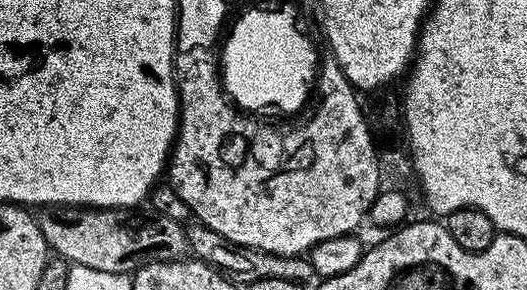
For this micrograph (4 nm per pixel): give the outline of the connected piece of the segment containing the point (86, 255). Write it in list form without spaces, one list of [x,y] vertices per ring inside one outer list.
[[[53,206],[40,209],[37,214],[37,221],[48,247],[71,266],[94,268],[97,272],[131,274],[138,270],[140,266],[150,262],[178,262],[188,257],[187,231],[184,223],[169,220],[169,216],[161,216],[160,214],[139,213],[143,212],[135,208]]]

